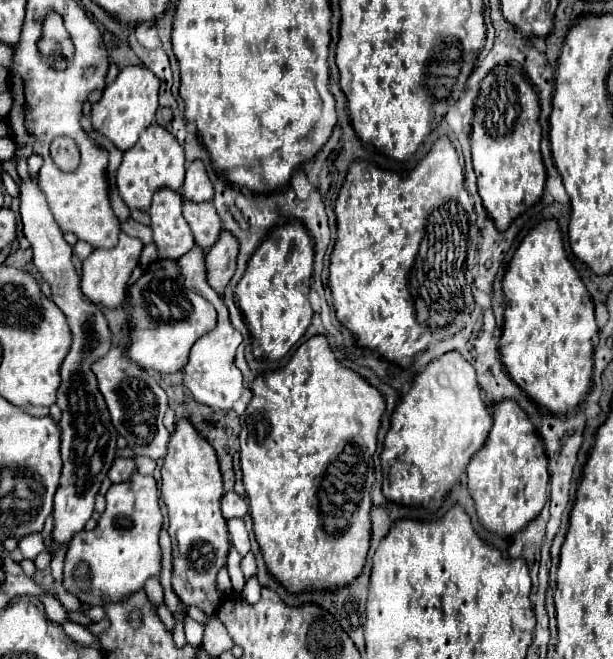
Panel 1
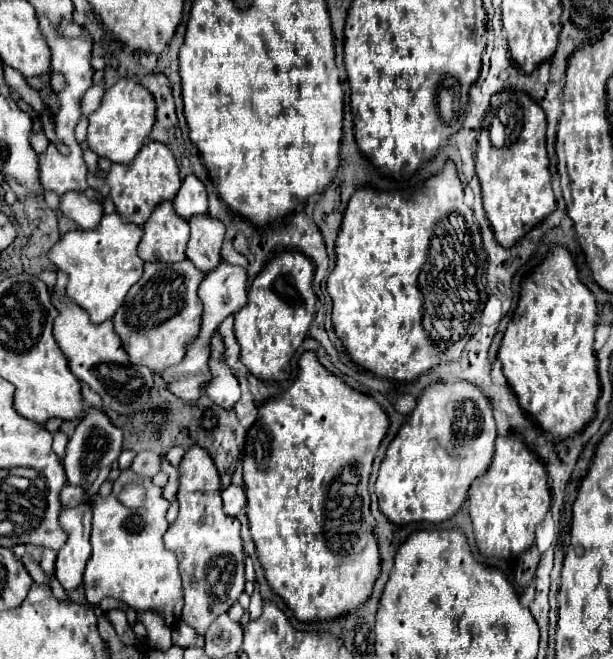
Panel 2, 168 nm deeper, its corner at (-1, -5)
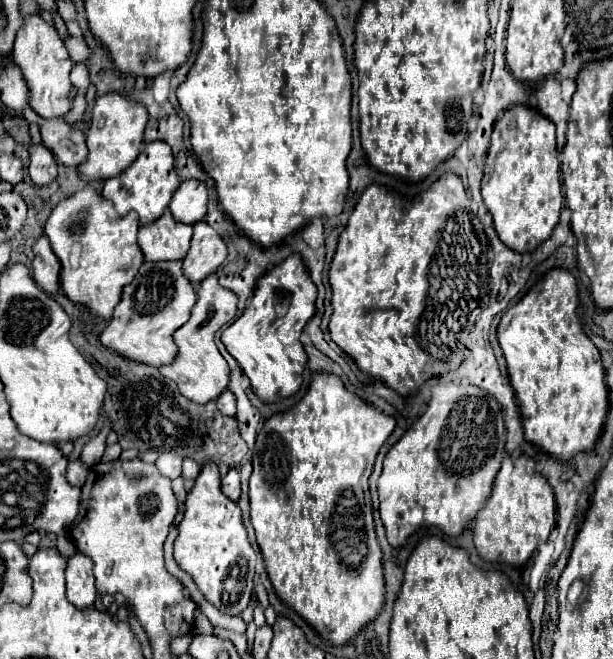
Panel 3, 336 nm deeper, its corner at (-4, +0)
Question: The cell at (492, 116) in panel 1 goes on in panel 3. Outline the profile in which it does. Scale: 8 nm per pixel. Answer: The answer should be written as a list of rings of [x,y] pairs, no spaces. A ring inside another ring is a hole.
[[[511,106],[507,112],[501,114],[501,118],[495,124],[485,168],[487,170],[481,182],[481,194],[483,194],[485,206],[489,208],[493,216],[493,226],[495,226],[499,240],[513,252],[521,252],[521,254],[533,252],[551,236],[553,228],[559,222],[559,214],[563,208],[555,126],[533,108]]]

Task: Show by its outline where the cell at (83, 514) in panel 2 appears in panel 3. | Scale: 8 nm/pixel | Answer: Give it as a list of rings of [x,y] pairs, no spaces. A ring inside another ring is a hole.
[[[75,552],[75,556],[67,564],[67,598],[79,610],[95,606],[97,590],[95,590],[93,564],[91,560],[87,560],[87,556],[79,552]]]

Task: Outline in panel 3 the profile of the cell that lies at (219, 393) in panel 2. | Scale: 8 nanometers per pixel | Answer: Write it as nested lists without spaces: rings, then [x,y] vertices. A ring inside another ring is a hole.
[[[225,390],[225,392],[217,398],[217,408],[219,408],[221,414],[233,416],[233,414],[235,414],[235,396],[233,396],[233,392]]]

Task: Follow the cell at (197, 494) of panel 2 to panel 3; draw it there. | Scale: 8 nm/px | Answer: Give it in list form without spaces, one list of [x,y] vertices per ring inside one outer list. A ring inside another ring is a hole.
[[[205,464],[187,496],[187,512],[179,524],[179,536],[173,550],[177,566],[187,572],[207,602],[221,606],[227,616],[241,616],[251,602],[255,552],[247,540],[241,522],[241,508],[221,492],[221,476],[215,464]]]

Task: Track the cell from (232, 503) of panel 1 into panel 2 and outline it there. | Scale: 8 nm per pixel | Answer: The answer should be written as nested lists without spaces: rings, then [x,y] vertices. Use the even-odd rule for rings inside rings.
[[[230,485],[228,489],[224,489],[222,501],[224,501],[224,513],[230,517],[236,517],[246,509],[246,493],[238,485]]]

